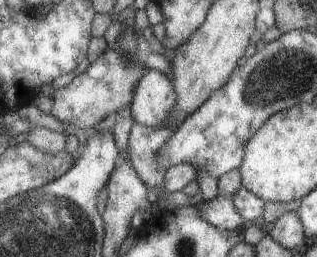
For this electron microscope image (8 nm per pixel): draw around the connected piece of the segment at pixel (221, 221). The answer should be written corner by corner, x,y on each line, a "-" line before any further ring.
216,195
212,201
202,205
200,217
204,221
208,221
210,225
220,227
224,231
234,231
234,229
246,227
246,221
240,215
240,211
236,211
232,197
224,197
224,195

